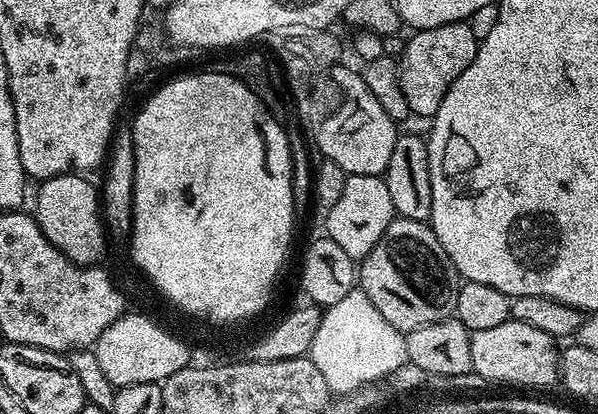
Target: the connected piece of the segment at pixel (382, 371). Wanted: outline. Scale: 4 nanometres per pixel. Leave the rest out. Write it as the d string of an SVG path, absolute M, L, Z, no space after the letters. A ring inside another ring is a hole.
M357 287L349 295L345 295L345 299L326 306L322 310L320 327L313 338L309 356L317 367L317 371L325 375L325 383L331 389L332 394L353 394L385 381L399 367L408 364L407 338L404 333L397 331L397 327L393 327L393 323L385 320L385 315L381 315L381 311L373 307L369 295L365 295L362 289Z

